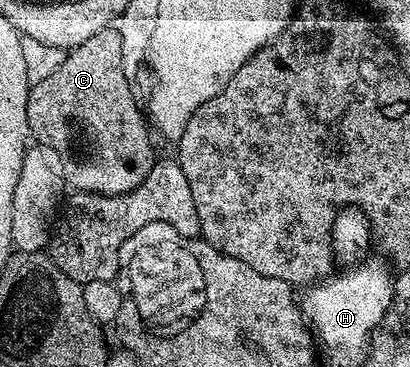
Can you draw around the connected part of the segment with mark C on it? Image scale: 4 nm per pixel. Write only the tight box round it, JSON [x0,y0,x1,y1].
[26,26,158,196]

